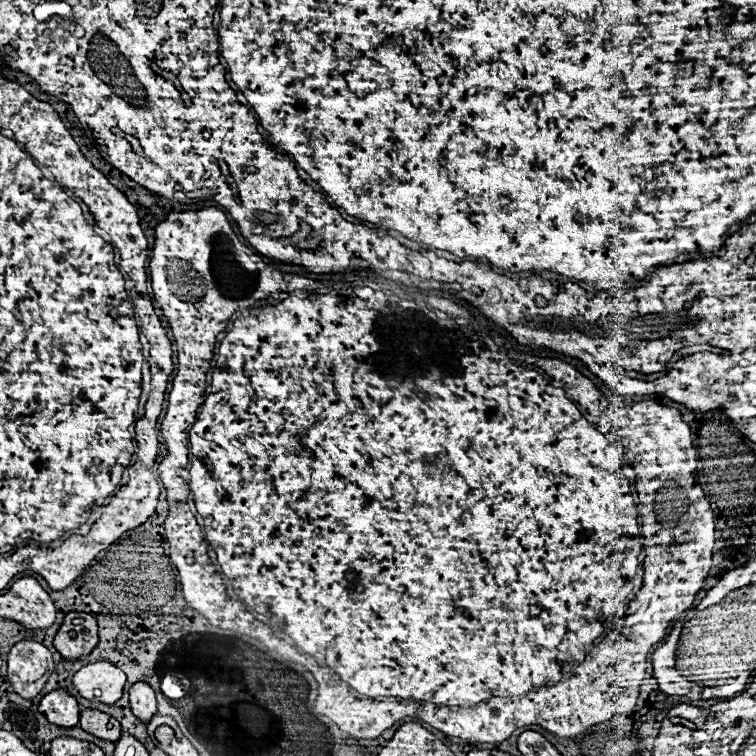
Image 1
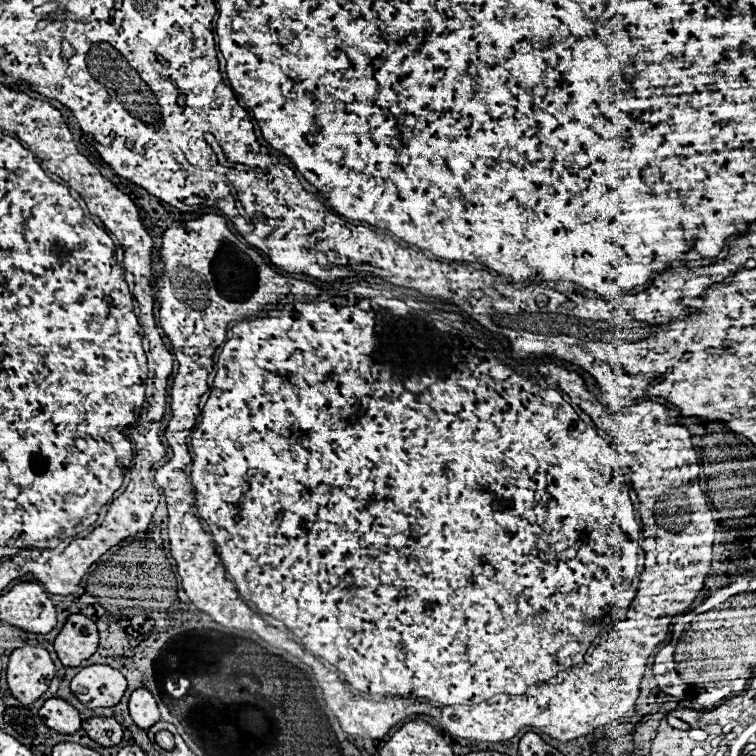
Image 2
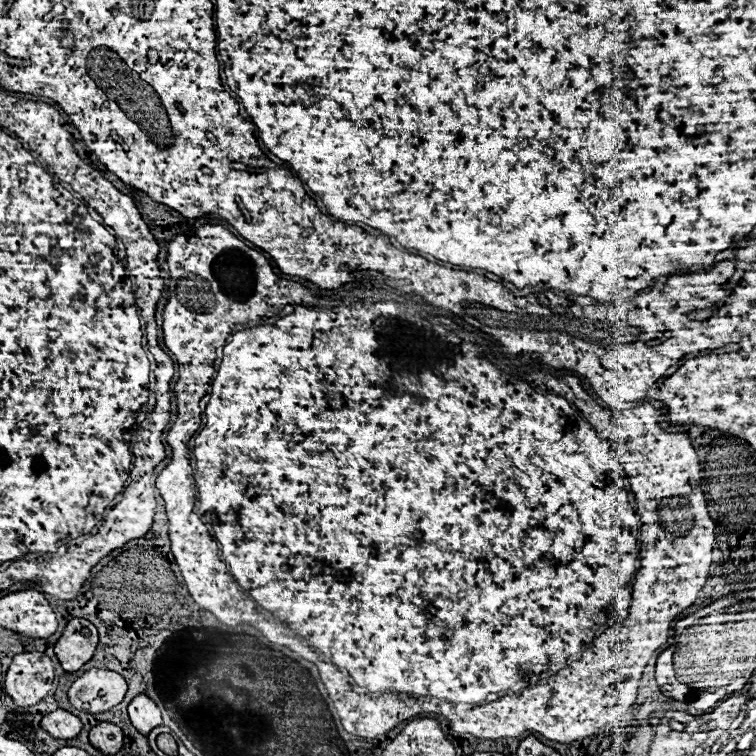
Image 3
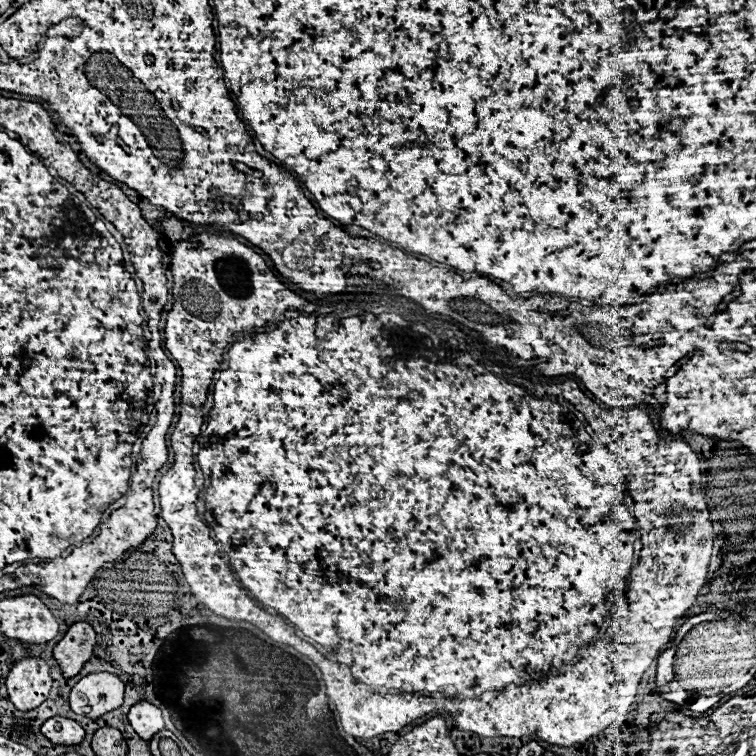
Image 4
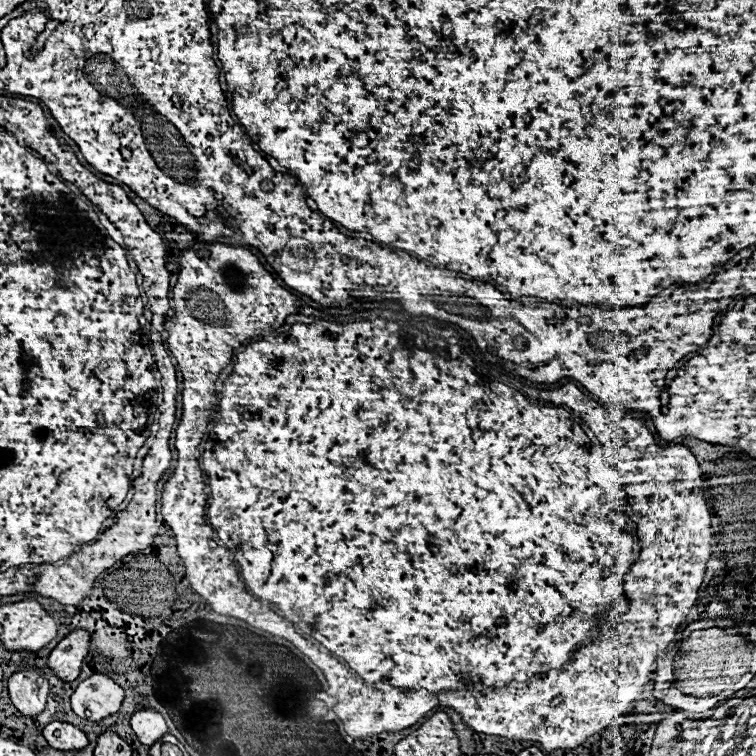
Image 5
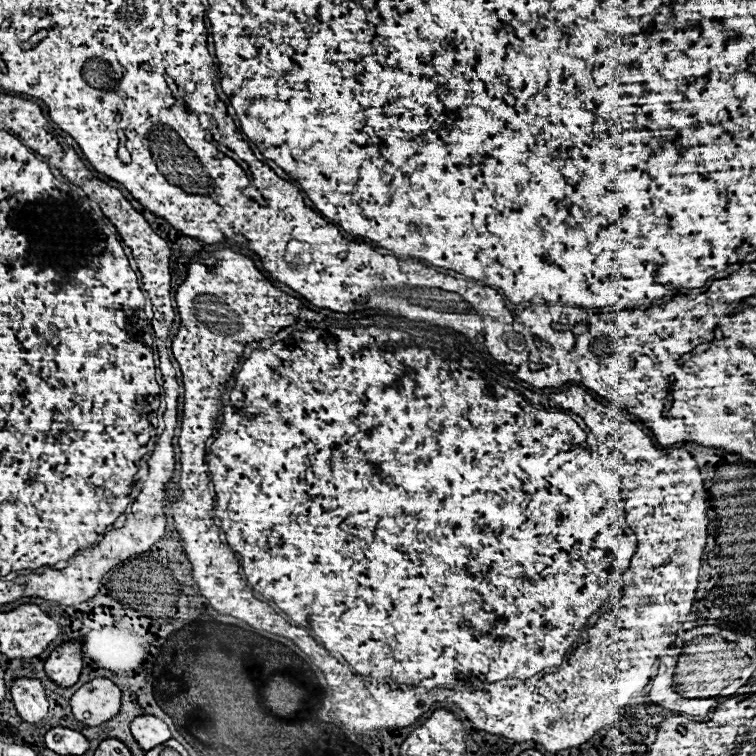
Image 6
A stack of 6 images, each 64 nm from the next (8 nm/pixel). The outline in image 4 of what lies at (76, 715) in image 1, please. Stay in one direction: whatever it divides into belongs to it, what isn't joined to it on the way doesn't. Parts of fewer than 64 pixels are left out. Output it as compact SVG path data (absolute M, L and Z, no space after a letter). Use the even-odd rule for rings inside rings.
M54 716L44 722L42 734L58 746L78 746L84 740L84 730L70 718Z

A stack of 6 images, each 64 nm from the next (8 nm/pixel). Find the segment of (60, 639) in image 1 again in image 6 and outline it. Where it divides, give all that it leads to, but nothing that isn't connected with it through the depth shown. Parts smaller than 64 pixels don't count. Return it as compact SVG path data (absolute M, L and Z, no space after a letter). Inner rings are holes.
M80 640L64 642L62 646L54 648L50 658L44 662L44 670L48 678L58 684L60 688L70 688L78 682L82 670L82 650Z

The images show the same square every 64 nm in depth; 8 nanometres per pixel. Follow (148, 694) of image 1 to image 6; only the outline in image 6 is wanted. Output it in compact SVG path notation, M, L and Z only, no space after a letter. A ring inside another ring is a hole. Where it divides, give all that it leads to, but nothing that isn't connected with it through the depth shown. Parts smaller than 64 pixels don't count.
M138 716L130 724L132 736L142 750L152 750L170 740L168 726L156 716Z

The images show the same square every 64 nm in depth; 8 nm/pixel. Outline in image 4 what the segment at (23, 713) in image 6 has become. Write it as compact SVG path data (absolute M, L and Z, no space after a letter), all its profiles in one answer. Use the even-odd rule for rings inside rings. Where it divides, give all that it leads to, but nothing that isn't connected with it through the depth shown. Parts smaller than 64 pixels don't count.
M24 658L18 660L6 678L8 698L12 704L22 710L36 710L50 692L50 664L40 658Z

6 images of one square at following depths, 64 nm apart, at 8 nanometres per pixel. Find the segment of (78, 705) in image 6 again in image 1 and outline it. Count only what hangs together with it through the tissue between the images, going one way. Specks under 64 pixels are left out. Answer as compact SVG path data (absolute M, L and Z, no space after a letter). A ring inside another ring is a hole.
M92 662L82 666L74 678L74 688L82 698L102 704L116 704L122 698L122 690L126 684L126 674L112 666L110 662Z

